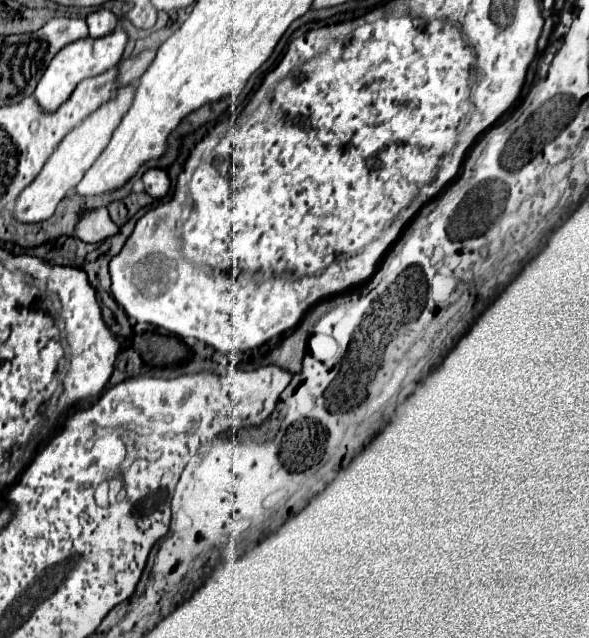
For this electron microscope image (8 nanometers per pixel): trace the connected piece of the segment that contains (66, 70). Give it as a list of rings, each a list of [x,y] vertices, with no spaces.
[[[119,26],[113,32],[109,32],[107,36],[103,36],[103,38],[81,38],[81,40],[75,40],[75,42],[67,44],[49,62],[47,70],[43,72],[39,84],[37,84],[37,88],[33,92],[33,96],[39,100],[39,106],[45,112],[53,112],[55,108],[59,108],[67,100],[67,96],[71,96],[71,92],[75,90],[75,86],[81,80],[91,78],[91,76],[99,76],[99,74],[115,68],[115,64],[123,56],[123,50],[127,46],[127,40],[127,30],[123,26]]]

